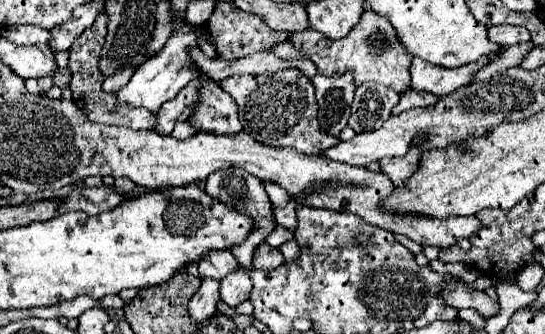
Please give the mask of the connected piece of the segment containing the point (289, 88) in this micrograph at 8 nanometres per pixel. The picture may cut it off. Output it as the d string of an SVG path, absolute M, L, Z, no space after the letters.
M282 69L270 75L232 75L226 77L220 87L238 103L244 131L264 145L294 147L306 155L320 155L320 151L340 143L338 137L320 127L314 95L316 89L300 69Z

